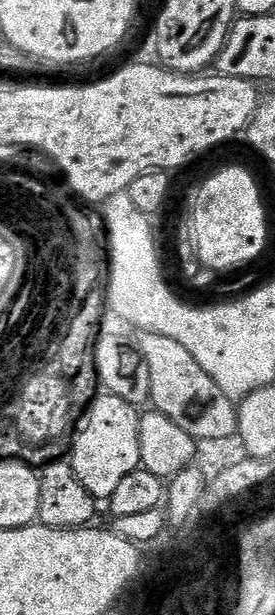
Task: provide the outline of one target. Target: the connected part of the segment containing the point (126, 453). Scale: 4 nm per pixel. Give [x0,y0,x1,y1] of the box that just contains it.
[69,393,141,500]

